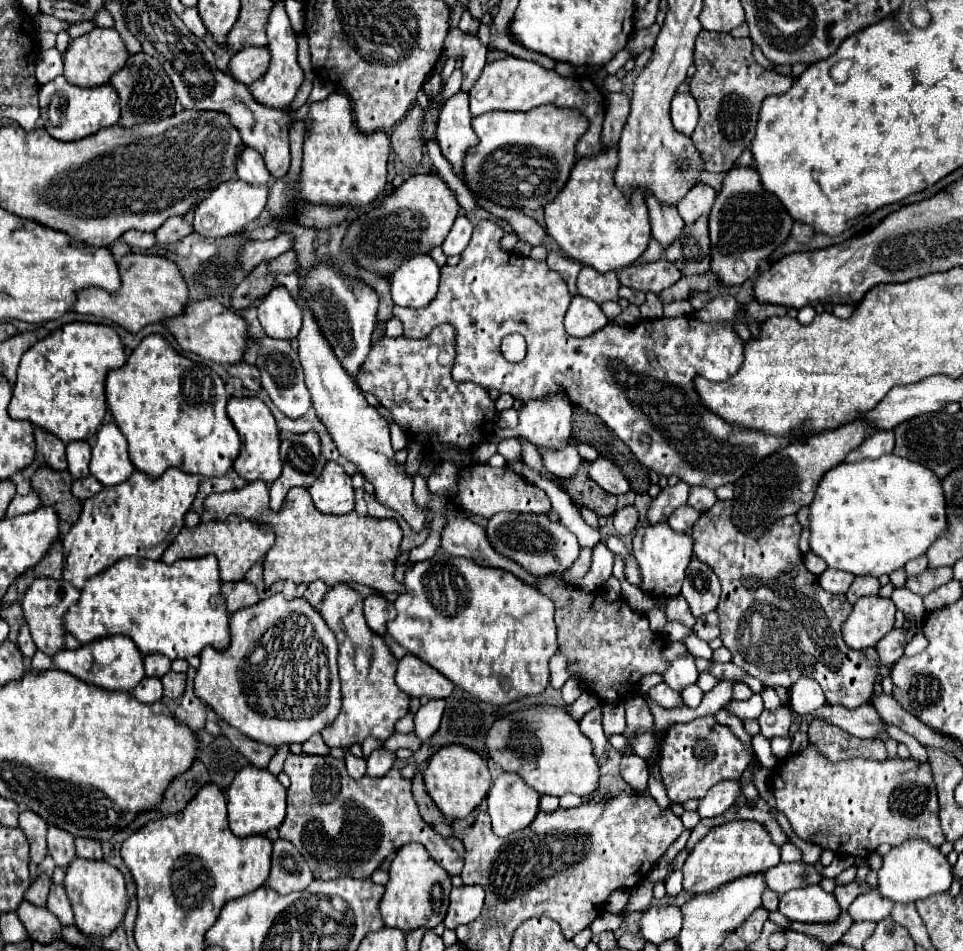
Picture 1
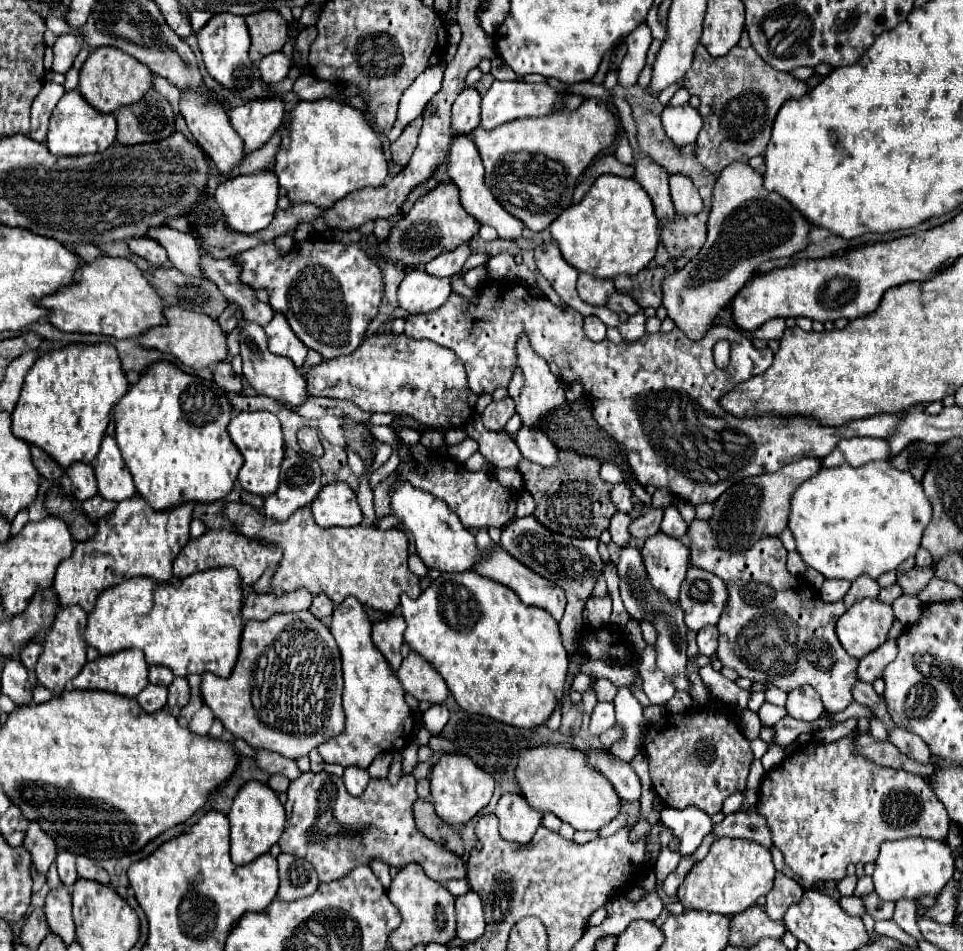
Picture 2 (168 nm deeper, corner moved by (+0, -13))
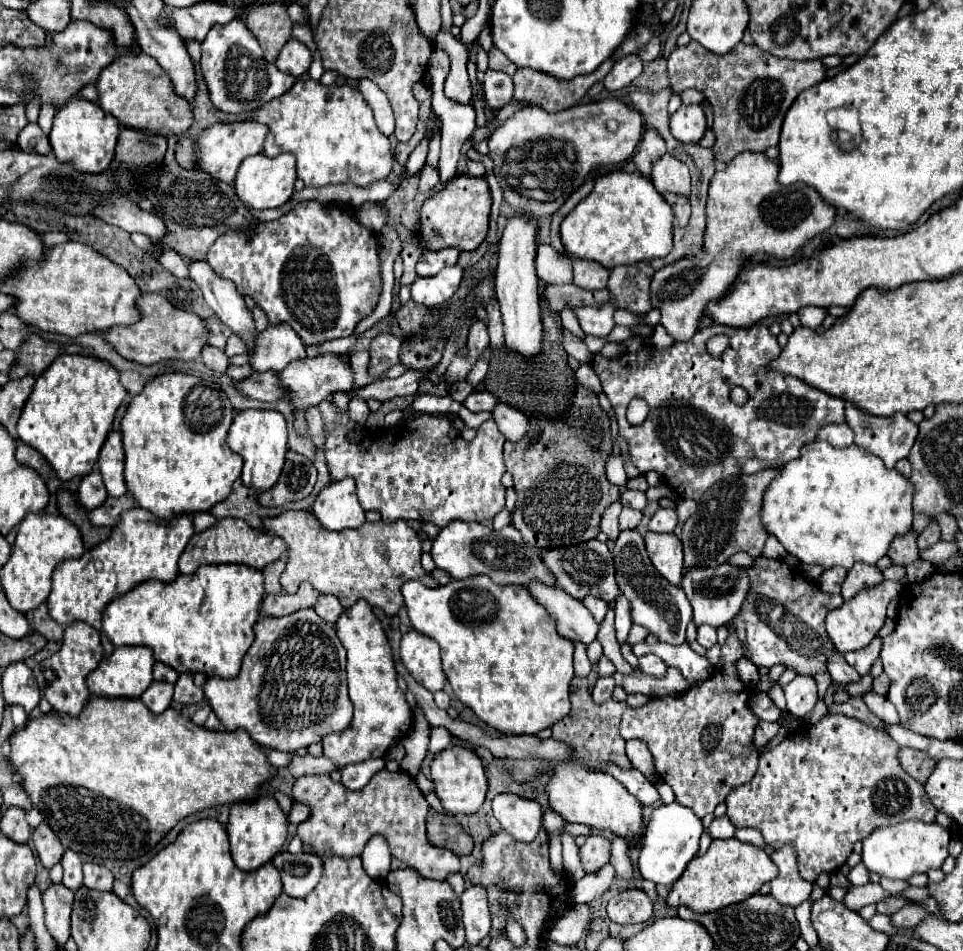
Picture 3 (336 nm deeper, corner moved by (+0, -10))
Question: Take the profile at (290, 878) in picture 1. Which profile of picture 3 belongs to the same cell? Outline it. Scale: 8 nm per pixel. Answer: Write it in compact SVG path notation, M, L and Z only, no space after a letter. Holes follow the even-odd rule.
M280 851L278 855L274 855L272 863L282 875L284 893L290 897L308 895L312 887L318 885L322 875L322 861L316 855L292 855L288 851Z

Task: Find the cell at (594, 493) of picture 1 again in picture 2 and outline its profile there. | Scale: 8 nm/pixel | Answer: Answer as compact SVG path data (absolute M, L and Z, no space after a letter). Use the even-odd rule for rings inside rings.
M560 450L560 462L552 468L540 468L528 460L520 462L524 488L536 498L536 520L548 530L572 538L598 538L612 516L618 512L610 502L608 492L612 484L600 480L600 462L596 458L580 456L572 450Z

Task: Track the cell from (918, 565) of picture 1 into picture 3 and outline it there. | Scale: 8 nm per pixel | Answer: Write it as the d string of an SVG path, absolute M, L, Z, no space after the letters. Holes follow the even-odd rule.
M930 521L928 527L918 537L918 547L920 549L928 549L936 541L940 541L940 525L938 525L938 521Z

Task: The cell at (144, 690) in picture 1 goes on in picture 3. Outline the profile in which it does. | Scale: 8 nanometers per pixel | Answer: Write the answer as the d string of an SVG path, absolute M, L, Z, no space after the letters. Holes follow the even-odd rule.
M154 681L148 691L144 691L144 695L140 697L142 703L152 711L152 713L162 713L170 707L172 701L172 693L174 693L174 685L172 683L164 683L164 681Z

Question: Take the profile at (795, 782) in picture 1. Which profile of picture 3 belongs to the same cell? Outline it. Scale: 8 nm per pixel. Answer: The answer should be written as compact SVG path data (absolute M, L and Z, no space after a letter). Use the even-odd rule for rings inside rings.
M826 713L818 723L790 731L774 749L760 755L754 777L730 791L726 797L728 819L736 827L758 829L772 849L792 841L798 851L800 877L814 883L820 873L842 867L856 841L866 839L880 825L896 825L908 819L934 823L936 807L930 803L924 787L916 783L898 763L898 745L892 737L856 717Z

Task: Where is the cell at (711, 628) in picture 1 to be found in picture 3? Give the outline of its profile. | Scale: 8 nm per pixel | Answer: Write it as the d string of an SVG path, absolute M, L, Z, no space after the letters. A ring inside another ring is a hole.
M704 625L704 627L698 627L698 637L696 641L702 645L702 647L712 647L716 643L716 629L712 625Z

